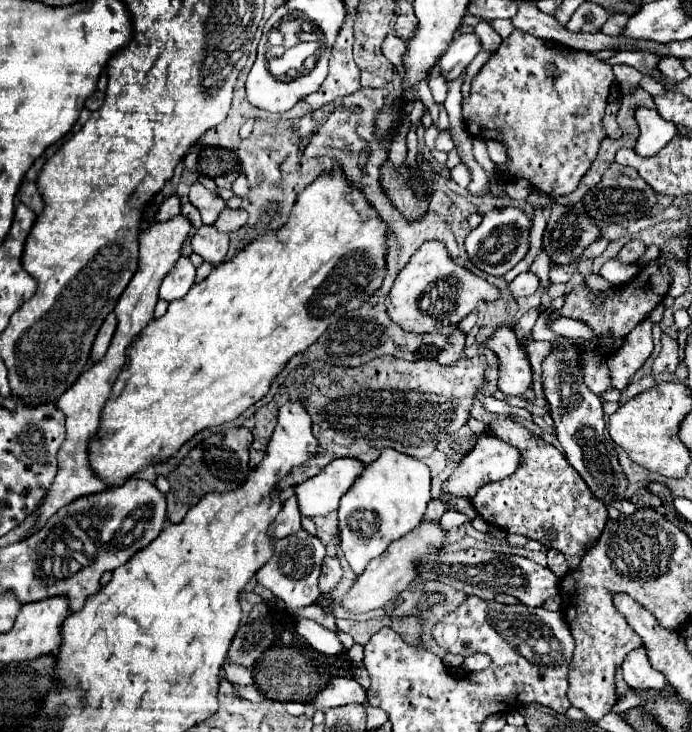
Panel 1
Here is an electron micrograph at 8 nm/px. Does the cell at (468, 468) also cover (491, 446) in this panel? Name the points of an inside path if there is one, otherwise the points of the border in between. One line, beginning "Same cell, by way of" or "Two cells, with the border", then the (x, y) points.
Same cell, by way of (479, 455)

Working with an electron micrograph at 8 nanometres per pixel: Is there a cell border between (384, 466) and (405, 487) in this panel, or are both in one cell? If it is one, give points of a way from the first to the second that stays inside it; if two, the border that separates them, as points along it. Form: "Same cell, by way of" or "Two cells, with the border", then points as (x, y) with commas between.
Same cell, by way of (396, 476)

